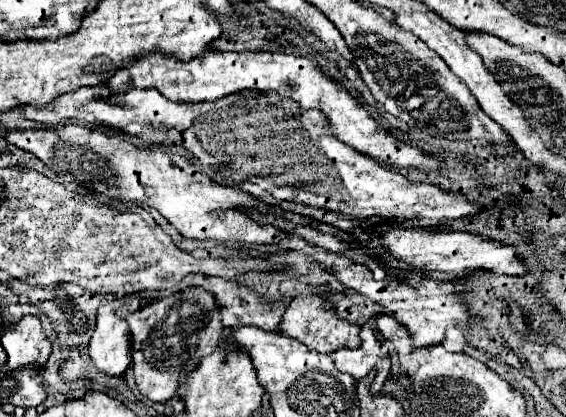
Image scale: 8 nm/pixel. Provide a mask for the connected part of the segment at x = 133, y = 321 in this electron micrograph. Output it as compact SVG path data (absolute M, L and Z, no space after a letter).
M187 287L169 297L157 299L141 307L127 317L133 345L133 371L141 395L151 401L169 401L177 387L183 371L193 371L203 355L217 349L223 333L219 305L213 293L203 287Z

